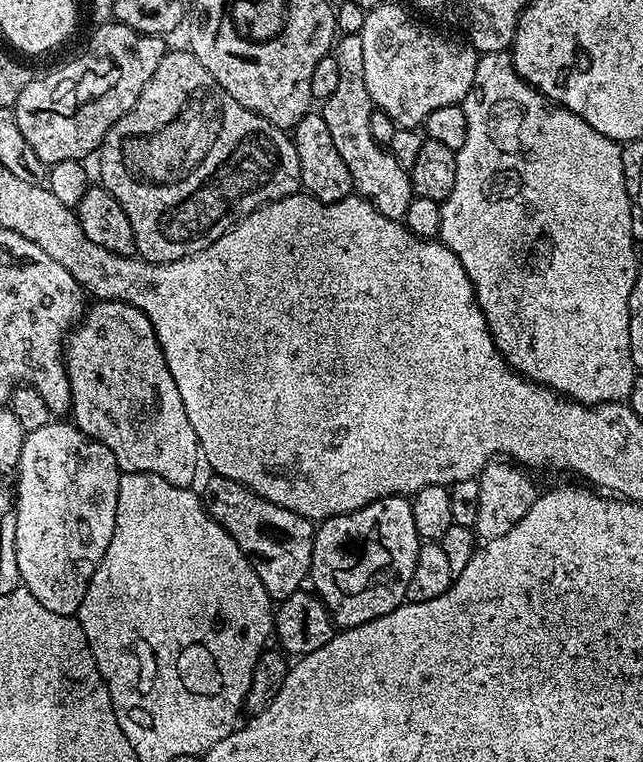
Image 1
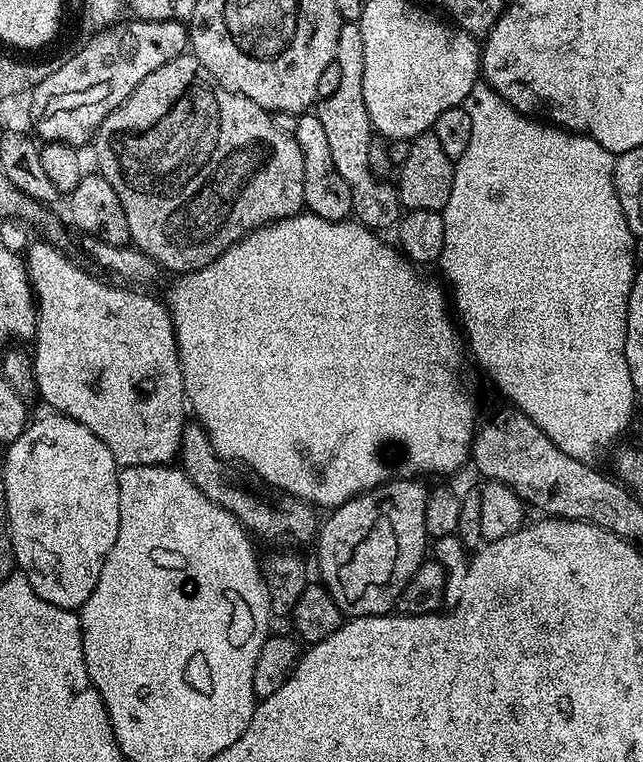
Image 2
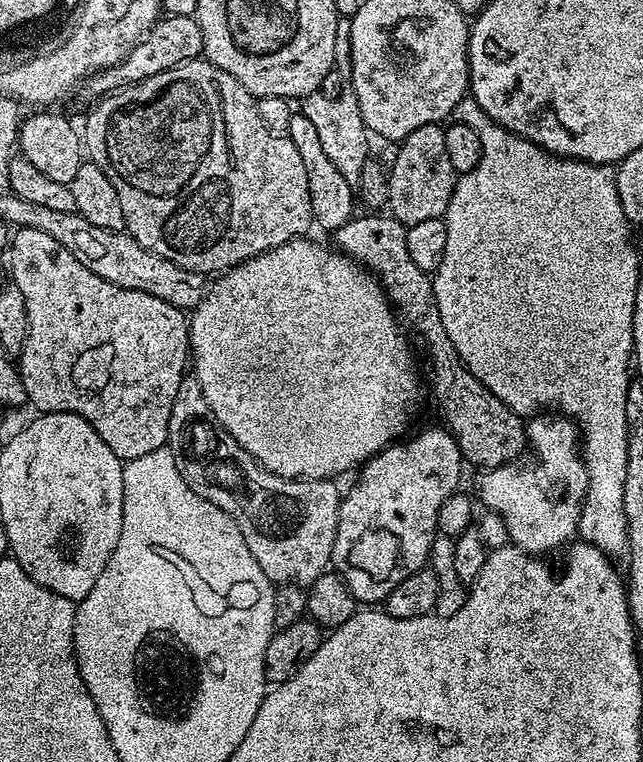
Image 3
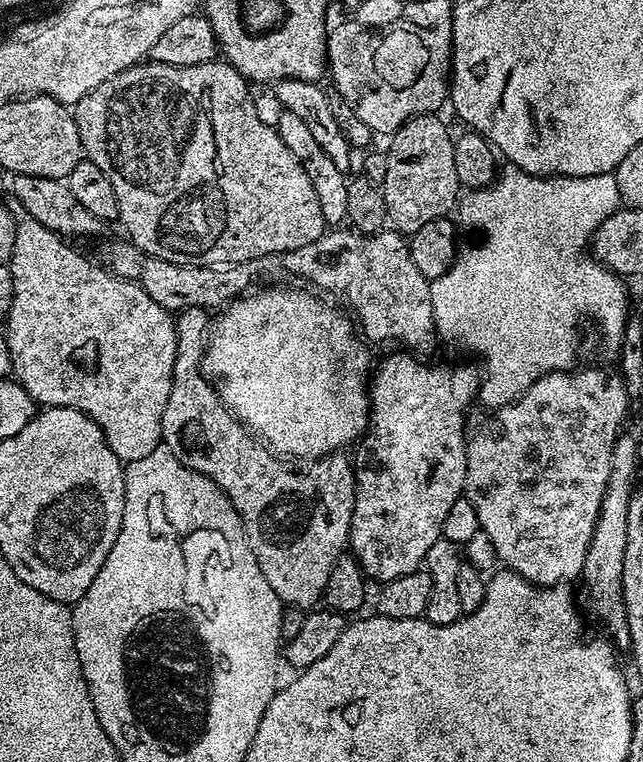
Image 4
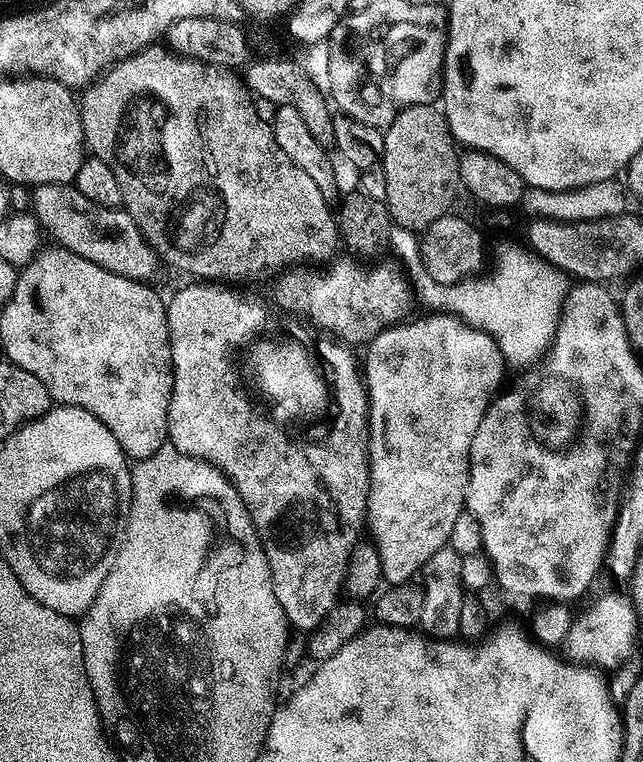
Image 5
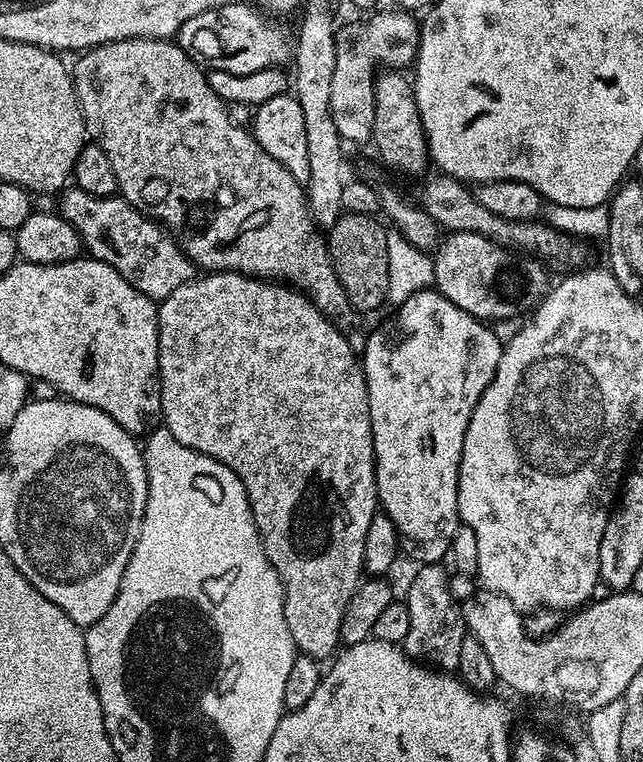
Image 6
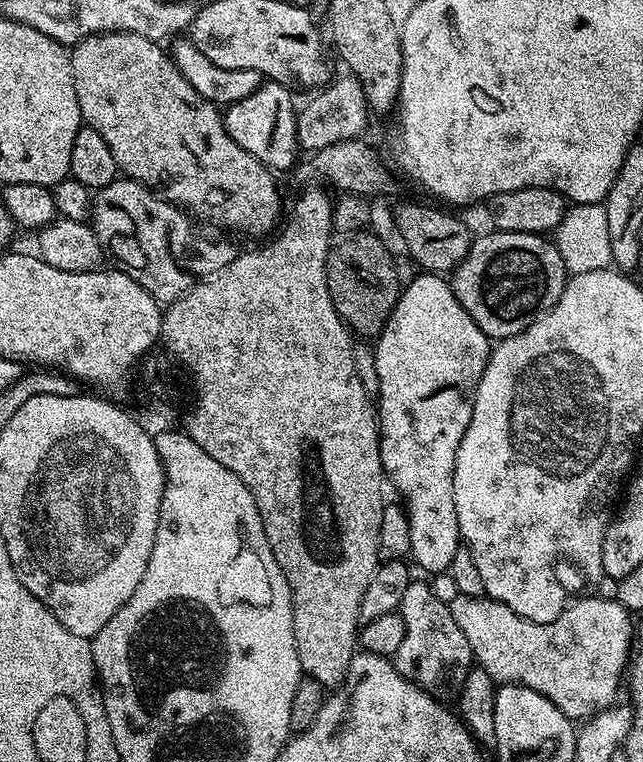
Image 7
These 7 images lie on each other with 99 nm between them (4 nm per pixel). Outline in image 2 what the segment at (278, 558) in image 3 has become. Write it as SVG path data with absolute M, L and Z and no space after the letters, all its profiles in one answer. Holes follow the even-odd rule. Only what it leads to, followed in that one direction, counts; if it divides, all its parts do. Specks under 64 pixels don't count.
M188 422L184 425L182 442L178 453L179 463L206 494L229 515L236 517L253 537L261 536L264 540L308 540L311 541L318 532L317 509L306 500L300 500L289 492L281 492L278 488L269 488L263 480L255 475L244 477L245 469L229 462L218 455L208 437L208 431L198 422Z

